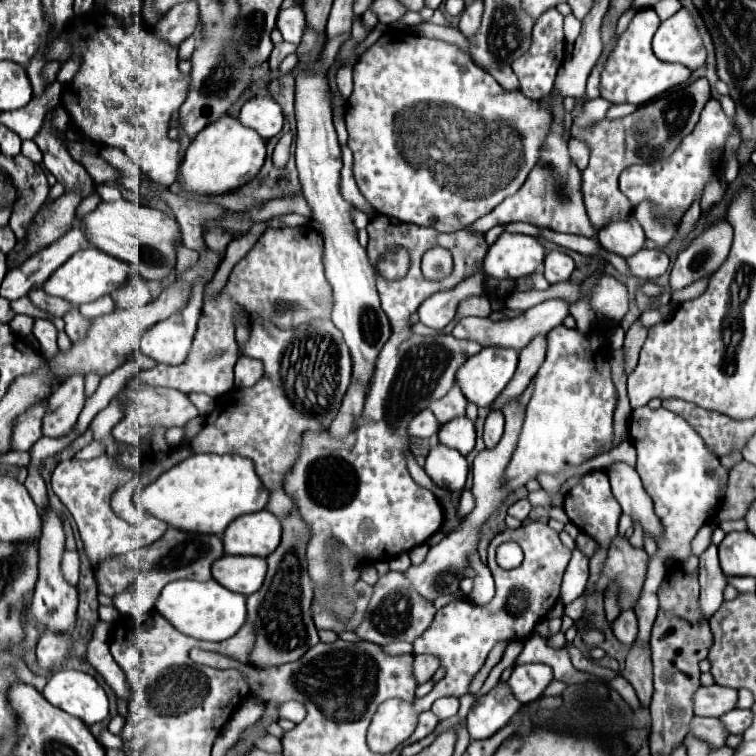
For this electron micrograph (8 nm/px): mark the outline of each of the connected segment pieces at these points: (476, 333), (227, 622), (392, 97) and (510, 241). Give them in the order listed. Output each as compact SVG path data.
M549 299L549 301L543 301L543 303L527 309L523 315L519 315L515 319L491 321L491 319L479 319L479 317L461 317L461 319L457 319L451 335L457 337L457 339L473 339L473 341L479 341L485 347L487 345L489 347L499 345L499 347L513 347L513 349L521 351L537 335L547 335L553 327L563 325L563 319L569 315L569 307L571 307L571 301L565 301L565 299Z
M209 579L205 583L199 583L199 581L173 581L173 583L163 587L155 607L157 607L157 611L161 615L165 615L165 619L169 619L173 623L173 627L177 627L177 631L181 631L181 633L185 633L185 635L189 635L193 639L225 641L229 637L233 637L241 629L241 625L245 623L245 597L225 589L215 579Z
M389 29L389 43L387 43L387 37L381 37L375 45L371 45L359 57L359 61L353 67L353 81L355 81L355 89L353 89L351 97L347 99L345 123L347 123L347 133L349 133L349 149L353 151L353 173L355 173L355 181L359 185L359 191L363 193L363 197L371 203L371 207L377 213L395 217L395 219L405 221L405 223L409 221L415 225L433 227L433 229L445 231L445 233L453 233L457 229L463 229L469 223L473 223L475 219L491 213L505 197L513 195L525 183L529 171L537 163L541 143L543 143L543 139L549 131L549 123L553 119L549 115L549 111L541 111L541 107L537 107L535 101L525 99L525 95L521 95L519 91L505 91L493 79L491 73L477 67L471 61L469 53L465 53L457 45L447 43L447 41L439 41L439 39L427 39L427 37L411 35L405 31L397 31L397 29Z
M505 235L489 247L483 259L483 273L495 279L519 279L543 269L545 247L531 235Z

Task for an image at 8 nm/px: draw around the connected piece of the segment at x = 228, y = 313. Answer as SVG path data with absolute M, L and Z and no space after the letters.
M285 227L267 229L253 249L233 267L233 273L225 289L217 297L205 297L203 313L197 325L197 337L189 359L177 367L155 365L153 369L141 371L137 379L153 387L171 387L181 393L201 391L209 397L221 397L233 389L231 371L235 367L237 341L233 315L237 311L257 313L277 327L295 327L311 319L327 319L333 307L331 287L323 273L321 263L323 243L321 235L313 227Z

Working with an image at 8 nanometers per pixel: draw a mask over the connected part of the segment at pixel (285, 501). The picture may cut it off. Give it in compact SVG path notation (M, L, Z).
M274 490L271 492L267 509L271 511L278 519L289 513L293 508L293 501L284 492L284 490Z

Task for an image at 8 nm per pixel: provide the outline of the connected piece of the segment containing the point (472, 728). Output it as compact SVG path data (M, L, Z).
M497 683L495 689L477 699L467 715L467 729L471 739L491 737L509 723L519 707L521 703L517 703L507 683Z

